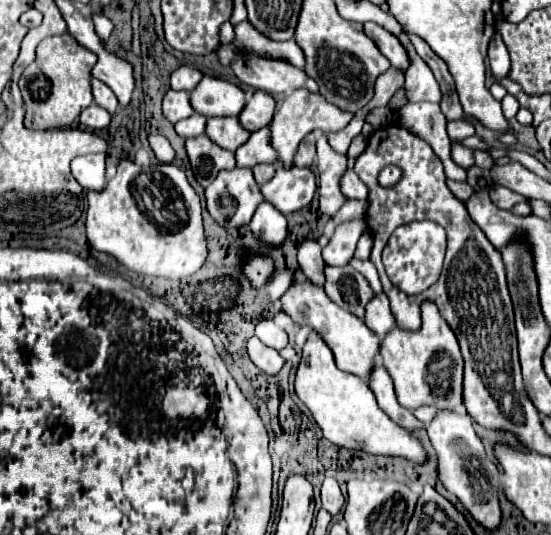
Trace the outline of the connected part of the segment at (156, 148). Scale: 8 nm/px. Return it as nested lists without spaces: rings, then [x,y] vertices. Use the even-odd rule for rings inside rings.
[[[160,133],[150,135],[148,141],[150,141],[150,147],[152,147],[152,151],[156,153],[156,159],[158,159],[160,163],[170,163],[170,161],[174,159],[174,149],[172,149],[170,141],[168,141],[164,135],[160,135]]]

